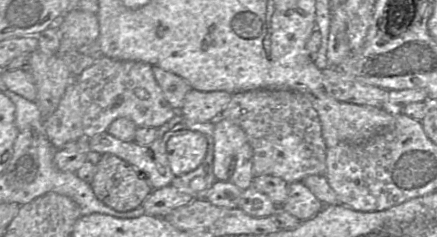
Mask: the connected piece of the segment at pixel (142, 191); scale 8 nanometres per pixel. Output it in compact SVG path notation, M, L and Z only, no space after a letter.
M102 154L90 183L95 196L118 212L141 208L154 190L145 176L112 154Z

